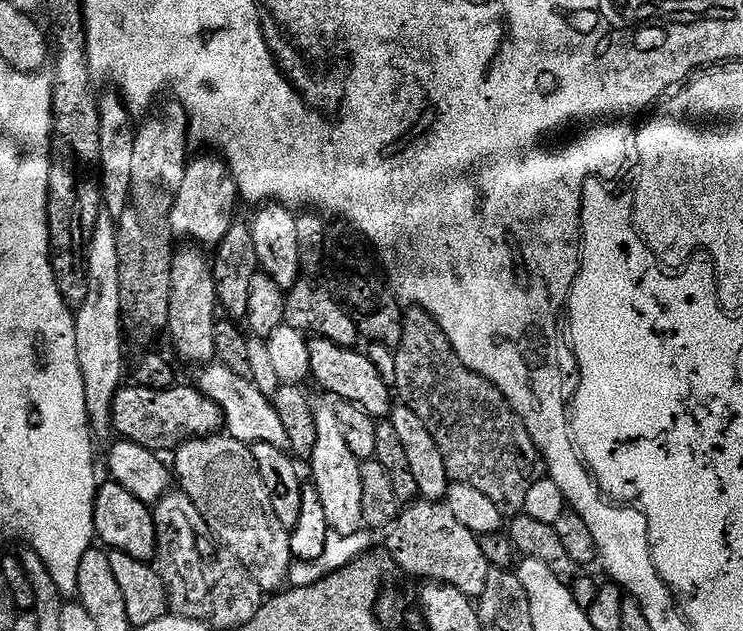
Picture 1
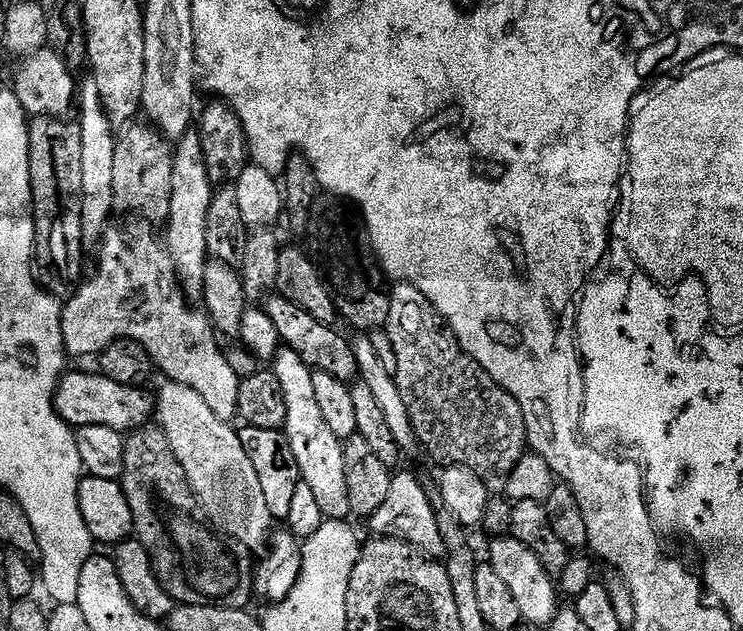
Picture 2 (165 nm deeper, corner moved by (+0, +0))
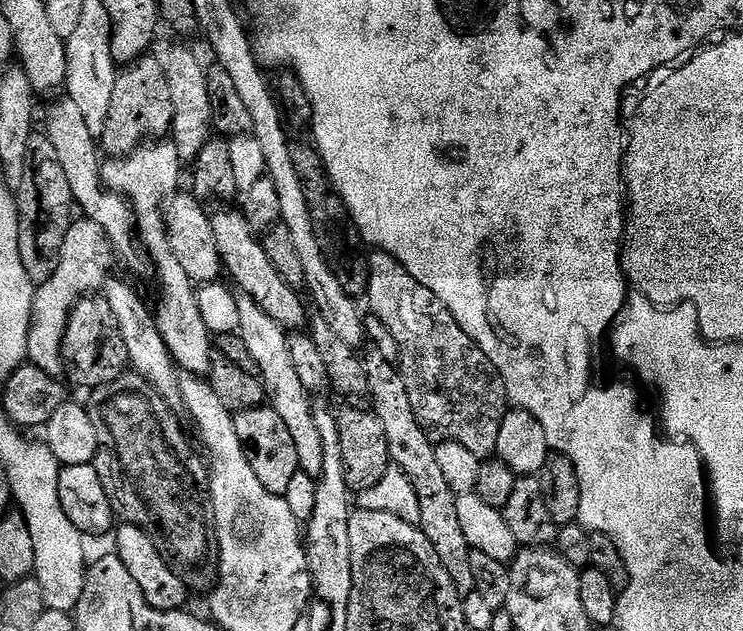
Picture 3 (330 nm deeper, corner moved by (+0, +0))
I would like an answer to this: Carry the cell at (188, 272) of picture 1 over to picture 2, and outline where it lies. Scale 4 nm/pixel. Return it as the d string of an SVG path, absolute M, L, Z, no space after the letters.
M189 130L185 136L175 141L172 161L174 174L170 174L170 214L166 221L166 247L174 262L176 276L180 279L180 289L189 301L200 302L204 298L206 266L210 259L206 246L206 214L210 214L214 185L206 170L206 154L202 152L199 131Z

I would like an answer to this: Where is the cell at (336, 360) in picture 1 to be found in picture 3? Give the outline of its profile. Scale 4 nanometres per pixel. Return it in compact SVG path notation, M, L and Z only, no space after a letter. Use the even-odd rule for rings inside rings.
M240 210L234 212L211 213L214 242L218 242L218 254L224 263L224 272L240 287L245 296L254 298L262 306L262 314L270 314L278 326L286 330L300 330L309 323L310 308L305 297L297 289L290 287L285 278L278 274L277 267L270 262L261 237L253 232L252 227ZM301 295L302 297L300 297ZM304 302L306 305L304 305ZM309 310L309 312L308 312Z

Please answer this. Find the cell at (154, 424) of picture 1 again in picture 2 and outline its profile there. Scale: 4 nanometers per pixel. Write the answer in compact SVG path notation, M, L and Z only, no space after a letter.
M65 371L60 378L60 385L56 388L56 413L73 429L86 426L110 426L121 434L131 433L133 430L145 427L148 420L154 416L154 396L143 387L131 388L122 382L114 382L106 378L99 371L72 372Z

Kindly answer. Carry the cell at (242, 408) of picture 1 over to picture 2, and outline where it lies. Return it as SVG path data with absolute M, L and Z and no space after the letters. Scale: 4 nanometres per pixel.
M112 226L105 231L98 251L100 261L96 264L96 273L92 277L89 275L74 295L67 297L60 314L65 353L69 357L95 357L110 347L113 340L133 340L147 350L153 365L159 371L161 368L168 375L165 377L169 381L190 386L198 394L202 394L206 406L210 406L210 410L214 410L218 418L235 421L238 416L236 407L240 401L241 378L234 374L234 369L230 367L230 362L226 362L222 350L218 350L218 333L212 327L212 321L199 307L190 306L184 291L180 289L180 279L176 276L174 262L167 247L148 236L131 244L126 233L119 232Z

